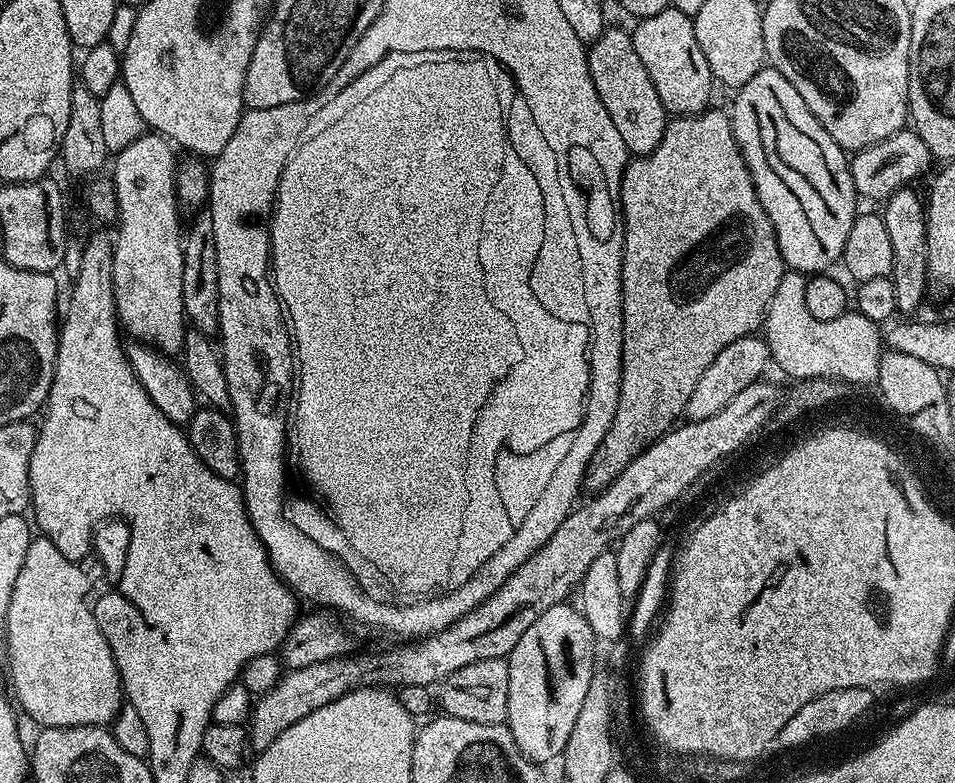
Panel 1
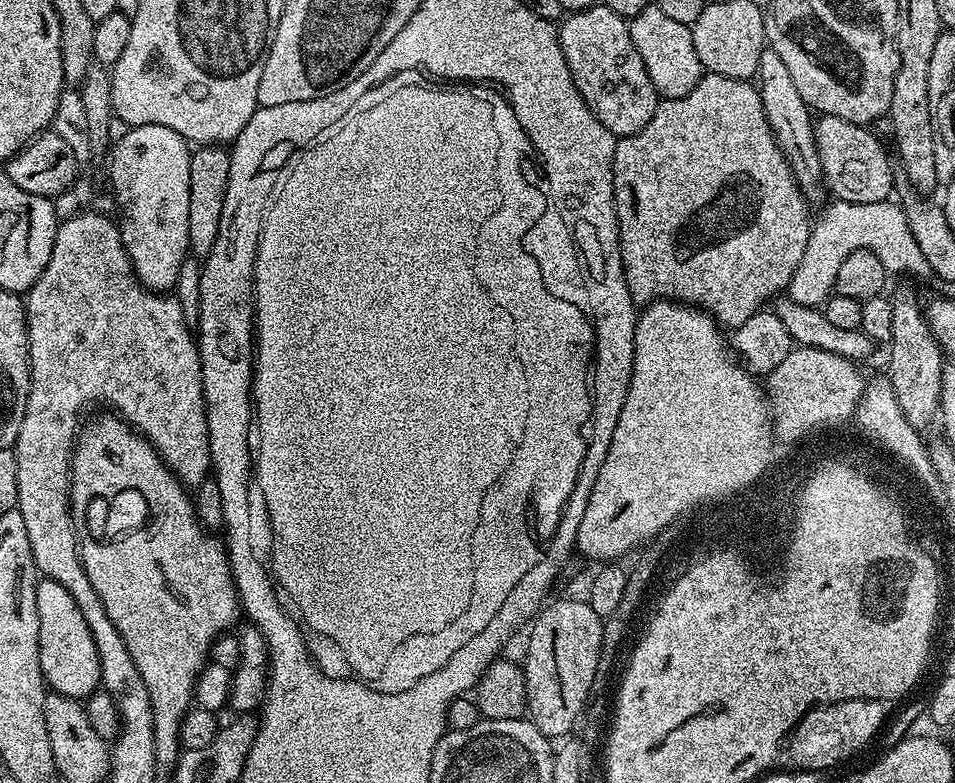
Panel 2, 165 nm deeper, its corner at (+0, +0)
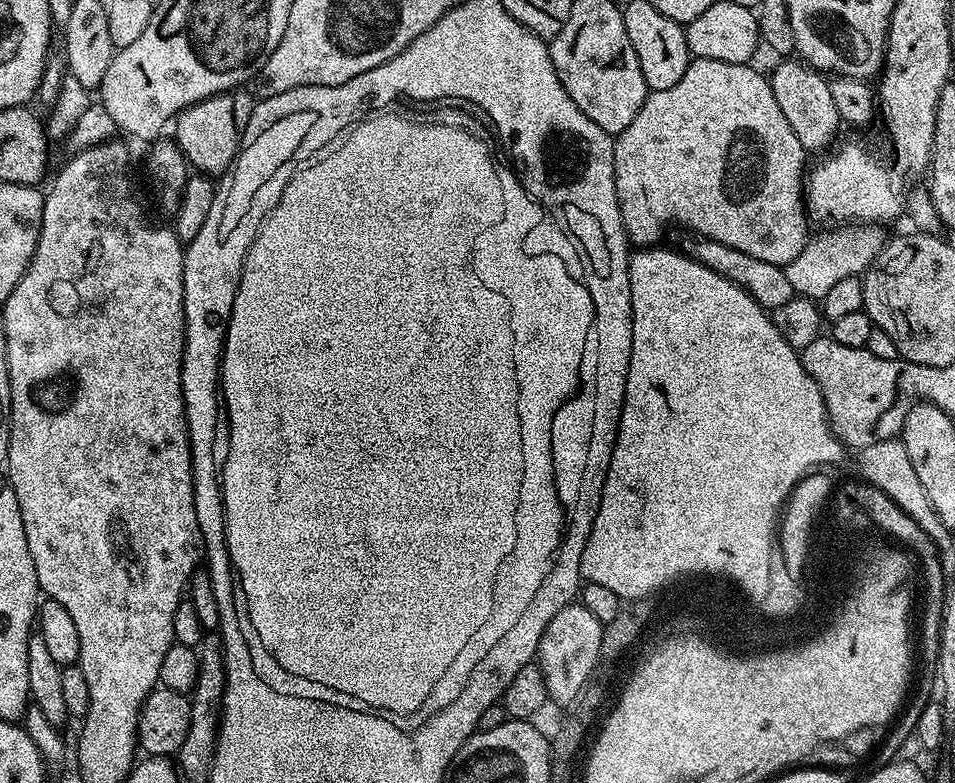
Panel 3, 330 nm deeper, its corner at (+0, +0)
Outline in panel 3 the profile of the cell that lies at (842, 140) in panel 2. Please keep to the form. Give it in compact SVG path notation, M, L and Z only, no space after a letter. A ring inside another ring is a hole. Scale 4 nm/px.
M792 58L781 59L784 61L773 72L770 72L774 99L778 101L778 107L782 109L782 114L785 116L786 122L790 122L790 130L794 130L798 142L802 142L805 153L812 154L812 152L820 151L820 153L823 153L825 150L833 147L832 139L836 136L836 124L838 125L836 107L834 106L834 98L830 98L828 80L825 73L816 71L815 68L811 68L803 60L799 58L793 58L793 60L788 59Z

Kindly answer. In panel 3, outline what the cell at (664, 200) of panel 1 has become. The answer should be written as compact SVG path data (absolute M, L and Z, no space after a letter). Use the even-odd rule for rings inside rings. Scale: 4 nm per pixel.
M696 58L686 66L686 74L678 78L675 86L657 92L649 91L642 102L642 110L634 114L634 122L626 126L614 140L614 186L618 194L618 206L624 219L624 231L628 239L636 246L656 246L661 243L660 235L664 227L673 220L676 224L688 228L689 233L697 236L708 236L714 242L722 242L726 246L734 246L734 250L742 250L742 254L750 254L750 258L762 258L762 262L774 262L785 266L794 262L810 239L809 221L806 219L806 204L802 197L806 192L806 153L802 142L798 142L794 130L790 130L790 122L786 122L778 101L774 99L771 79L764 76L751 63L731 64L730 62L714 62L714 58Z

